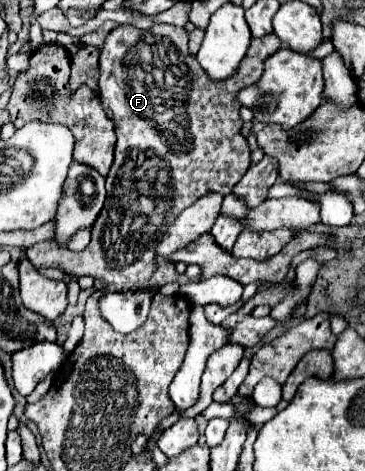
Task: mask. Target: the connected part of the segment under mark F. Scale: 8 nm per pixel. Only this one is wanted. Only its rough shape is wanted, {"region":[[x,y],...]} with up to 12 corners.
{"region":[[171,24],[117,26],[97,84],[113,194],[91,242],[33,266],[145,292],[165,228],[251,166],[235,94]]}

